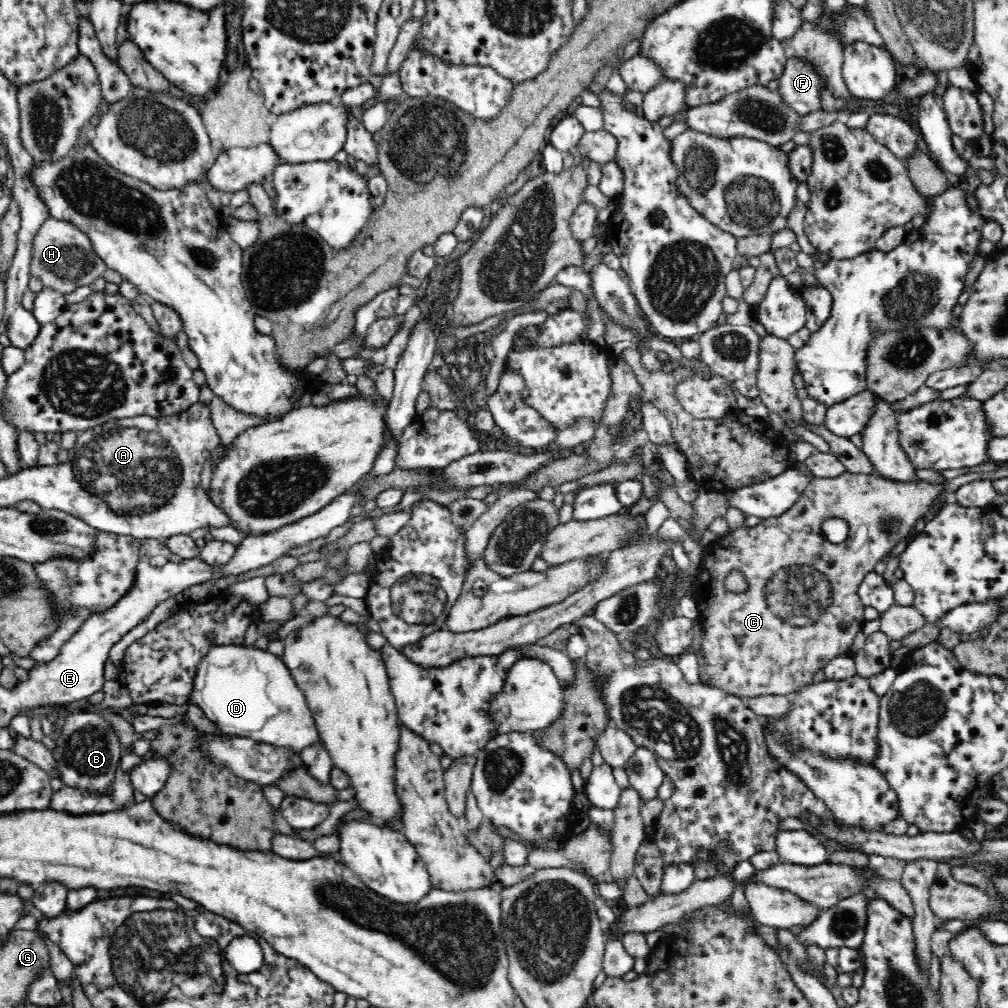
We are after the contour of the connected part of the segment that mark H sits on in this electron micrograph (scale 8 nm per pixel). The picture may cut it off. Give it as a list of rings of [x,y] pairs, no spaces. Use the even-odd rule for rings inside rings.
[[[47,216],[46,220],[42,220],[28,243],[30,274],[32,278],[38,278],[42,282],[42,291],[52,291],[65,296],[80,286],[90,286],[94,281],[102,279],[102,274],[107,270],[86,235],[74,225],[54,217]]]

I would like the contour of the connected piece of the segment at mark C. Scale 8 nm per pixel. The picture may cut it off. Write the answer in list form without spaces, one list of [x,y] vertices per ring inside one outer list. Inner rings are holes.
[[[845,471],[835,478],[814,477],[803,496],[787,512],[784,512],[780,516],[763,519],[763,523],[758,526],[736,530],[736,532],[728,534],[724,540],[717,540],[708,545],[704,550],[701,560],[701,574],[699,575],[698,582],[699,590],[695,596],[699,609],[699,618],[702,620],[705,630],[705,636],[701,644],[707,657],[707,666],[700,667],[700,678],[705,676],[710,677],[713,680],[712,685],[724,689],[730,695],[736,695],[746,700],[755,696],[789,695],[800,692],[803,688],[813,684],[812,676],[814,676],[818,670],[822,669],[825,672],[826,681],[841,681],[856,675],[855,658],[858,654],[854,652],[852,645],[854,644],[856,635],[860,632],[865,622],[865,607],[857,593],[859,584],[866,574],[874,571],[874,566],[876,566],[882,558],[886,558],[888,554],[896,554],[897,551],[905,547],[906,544],[915,537],[919,527],[924,522],[922,518],[928,515],[928,512],[931,512],[932,515],[932,508],[936,506],[938,498],[940,498],[942,494],[946,494],[946,483],[948,483],[948,480],[947,482],[940,482],[940,484],[938,484],[938,482],[920,480],[919,478],[914,478],[910,481],[898,481],[877,474],[851,474],[848,471]],[[832,516],[845,518],[848,523],[850,523],[850,527],[852,527],[850,538],[848,538],[844,544],[831,544],[821,535],[822,520],[826,520],[826,518]],[[734,569],[743,572],[749,582],[749,589],[743,593],[731,593],[723,585],[725,576]]]

